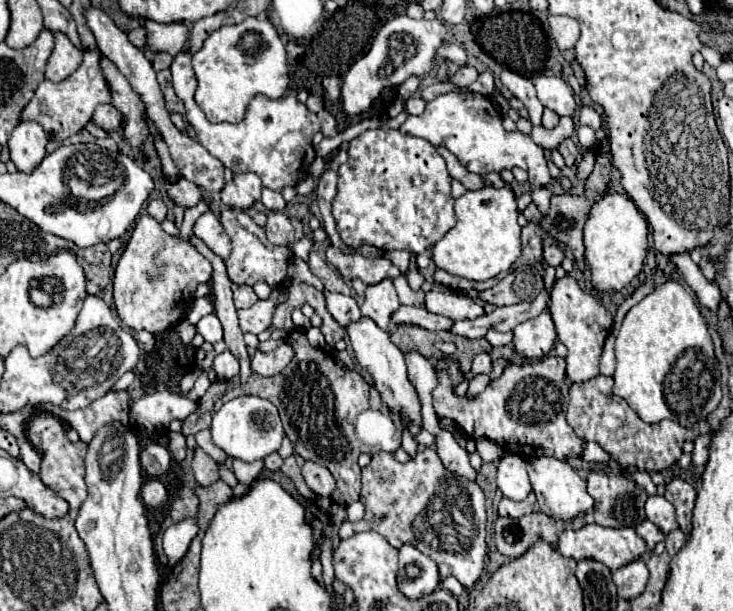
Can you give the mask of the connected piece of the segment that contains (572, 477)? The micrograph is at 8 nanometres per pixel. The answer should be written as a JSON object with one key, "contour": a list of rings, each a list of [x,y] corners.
{"contour":[[[539,457],[527,463],[527,473],[537,495],[537,503],[541,513],[549,515],[551,519],[573,519],[579,513],[585,513],[593,507],[593,497],[587,493],[585,481],[577,475],[577,471],[561,459],[555,457]]]}

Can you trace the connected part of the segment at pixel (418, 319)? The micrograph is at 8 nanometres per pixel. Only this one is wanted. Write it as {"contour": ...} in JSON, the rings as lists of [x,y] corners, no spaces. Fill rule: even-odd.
{"contour":[[[401,305],[393,315],[391,315],[393,325],[417,325],[423,329],[433,329],[433,331],[447,331],[451,327],[451,319],[443,315],[429,313],[423,305],[421,307],[409,307]]]}

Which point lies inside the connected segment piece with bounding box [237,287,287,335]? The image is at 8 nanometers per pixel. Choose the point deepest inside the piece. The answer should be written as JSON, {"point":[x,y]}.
{"point":[257,318]}

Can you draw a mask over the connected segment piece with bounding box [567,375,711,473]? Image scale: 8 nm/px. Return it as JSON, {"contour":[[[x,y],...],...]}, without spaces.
{"contour":[[[597,375],[585,383],[573,383],[569,387],[569,407],[567,407],[567,423],[583,441],[599,443],[623,469],[639,469],[639,471],[665,471],[675,465],[675,461],[683,454],[682,446],[686,440],[694,441],[697,431],[709,431],[707,421],[699,421],[697,427],[683,429],[677,421],[659,421],[645,423],[641,417],[613,393],[613,377]]]}

